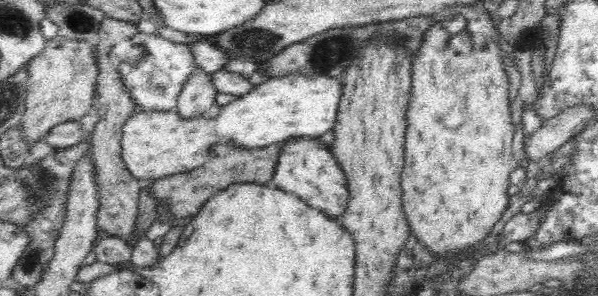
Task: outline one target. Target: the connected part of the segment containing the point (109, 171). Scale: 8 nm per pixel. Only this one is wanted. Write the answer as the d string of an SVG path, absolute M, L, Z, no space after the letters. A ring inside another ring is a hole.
M113 17L103 19L97 45L96 60L99 67L99 77L97 78L97 101L95 107L98 109L100 121L95 130L90 134L92 139L92 164L94 164L95 178L98 190L98 228L105 235L118 236L124 241L128 241L136 229L138 221L138 204L140 197L141 183L136 179L122 160L122 148L120 139L122 127L128 117L134 115L136 101L132 100L130 92L122 83L119 71L110 61L111 49L119 43L126 43L133 35L138 33L136 22L127 22Z

